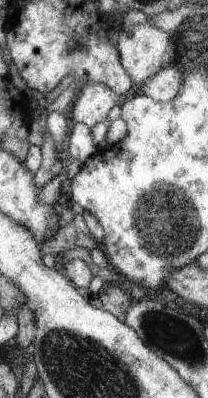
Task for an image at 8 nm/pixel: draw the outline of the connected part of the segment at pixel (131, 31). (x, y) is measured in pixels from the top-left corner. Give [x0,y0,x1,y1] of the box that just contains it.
[118,23,179,86]

